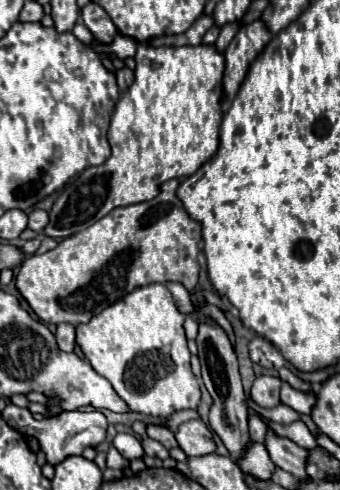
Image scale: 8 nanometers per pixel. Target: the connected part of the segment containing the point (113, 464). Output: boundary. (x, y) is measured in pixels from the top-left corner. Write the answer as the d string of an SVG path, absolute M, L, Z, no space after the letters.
M113 446L110 447L106 456L106 466L113 469L122 469L124 464L123 456Z

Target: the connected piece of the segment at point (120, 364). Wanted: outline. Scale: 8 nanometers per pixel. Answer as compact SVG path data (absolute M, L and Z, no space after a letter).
M148 284L144 288L136 288L116 304L108 306L104 312L94 316L88 324L76 326L76 342L82 348L84 358L92 364L92 368L98 374L102 374L112 384L116 394L128 404L130 410L156 416L156 418L168 418L178 410L196 408L200 402L200 386L196 382L196 376L190 370L190 352L182 328L184 318L186 316L178 312L164 284Z

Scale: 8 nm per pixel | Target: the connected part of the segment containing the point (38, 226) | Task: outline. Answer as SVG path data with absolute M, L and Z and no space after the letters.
M32 210L28 214L28 228L34 232L42 232L42 228L48 224L48 212L44 210Z

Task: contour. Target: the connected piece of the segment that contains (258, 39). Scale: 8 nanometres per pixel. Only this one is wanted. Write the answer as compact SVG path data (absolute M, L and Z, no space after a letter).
M260 20L250 26L242 26L230 46L224 52L224 76L222 76L222 102L228 102L236 96L248 66L262 52L262 48L272 38L270 32L264 32L264 24Z

